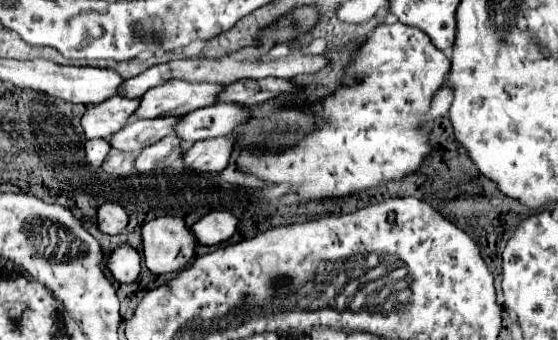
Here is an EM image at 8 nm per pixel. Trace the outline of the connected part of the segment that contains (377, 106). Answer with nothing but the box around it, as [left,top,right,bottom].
[237,21,451,201]

